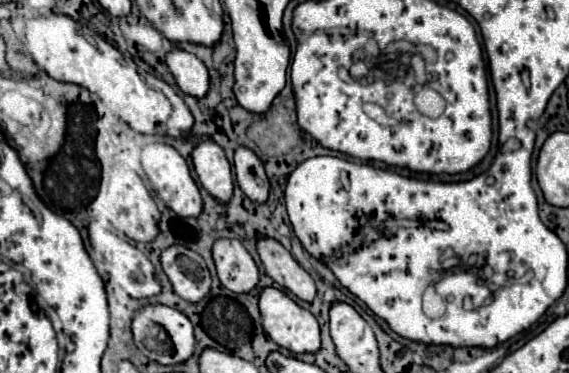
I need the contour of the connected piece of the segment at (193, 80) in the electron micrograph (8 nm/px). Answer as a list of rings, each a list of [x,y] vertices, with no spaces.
[[[175,49],[167,55],[167,65],[179,85],[179,89],[187,95],[193,95],[197,99],[205,97],[209,91],[209,73],[201,59],[195,55]]]

